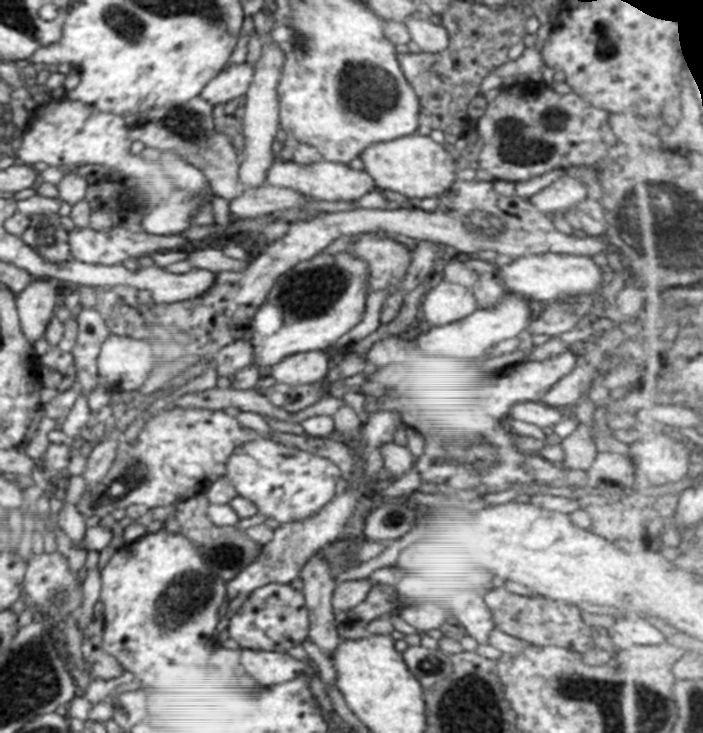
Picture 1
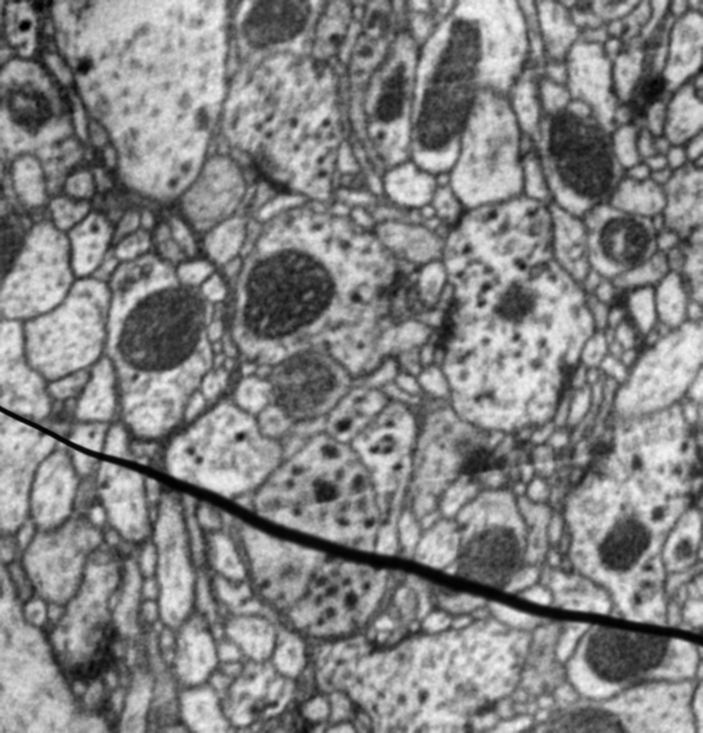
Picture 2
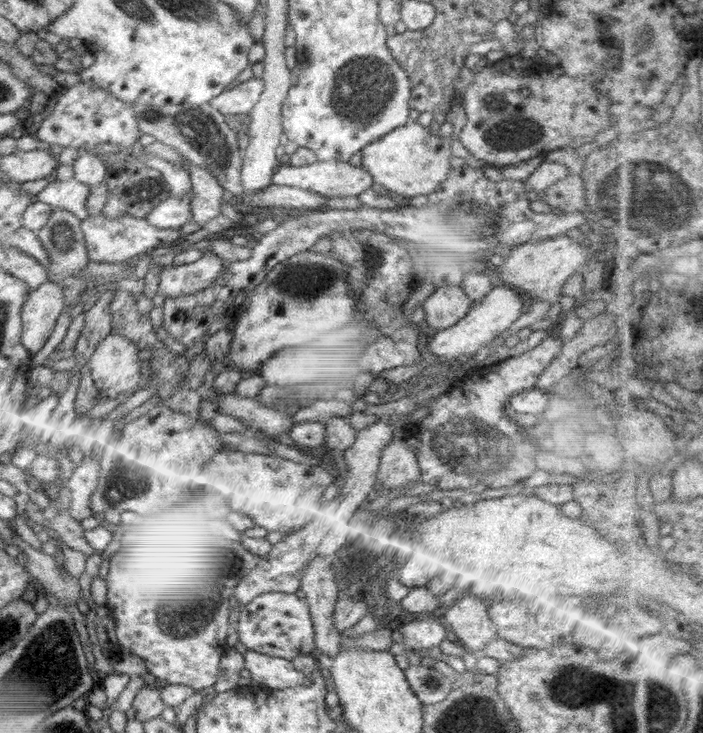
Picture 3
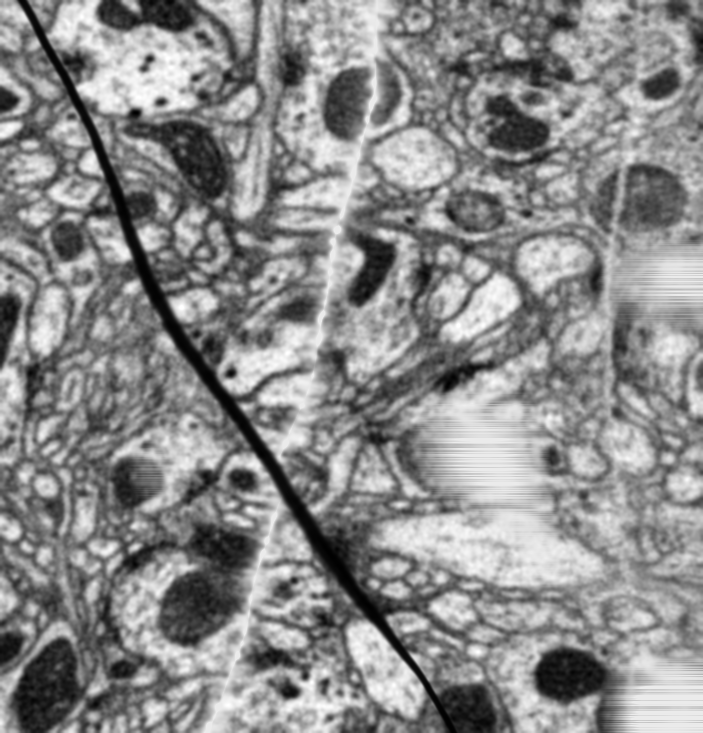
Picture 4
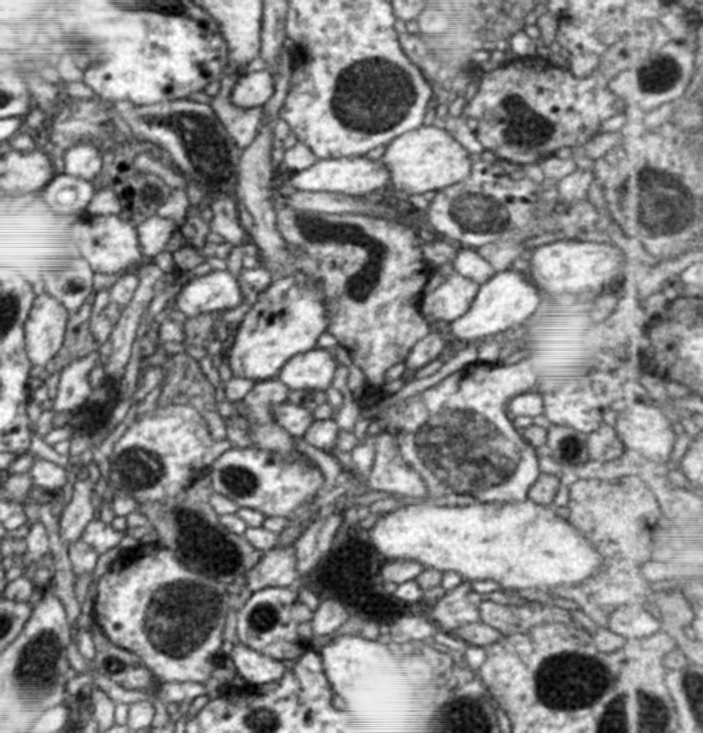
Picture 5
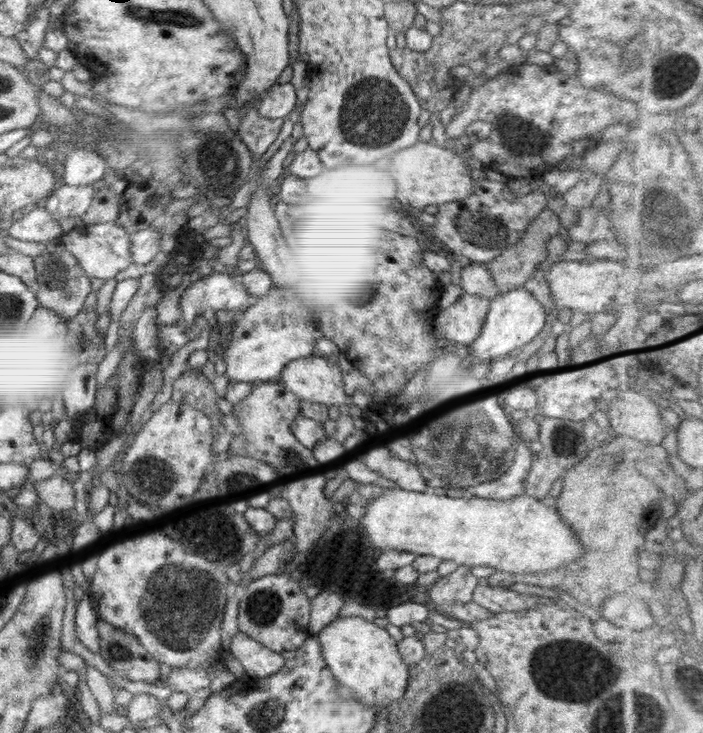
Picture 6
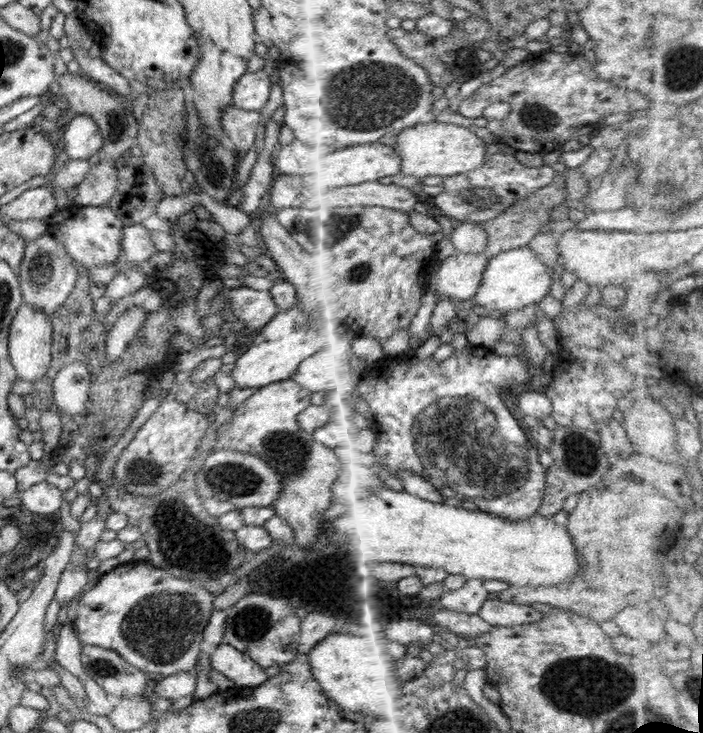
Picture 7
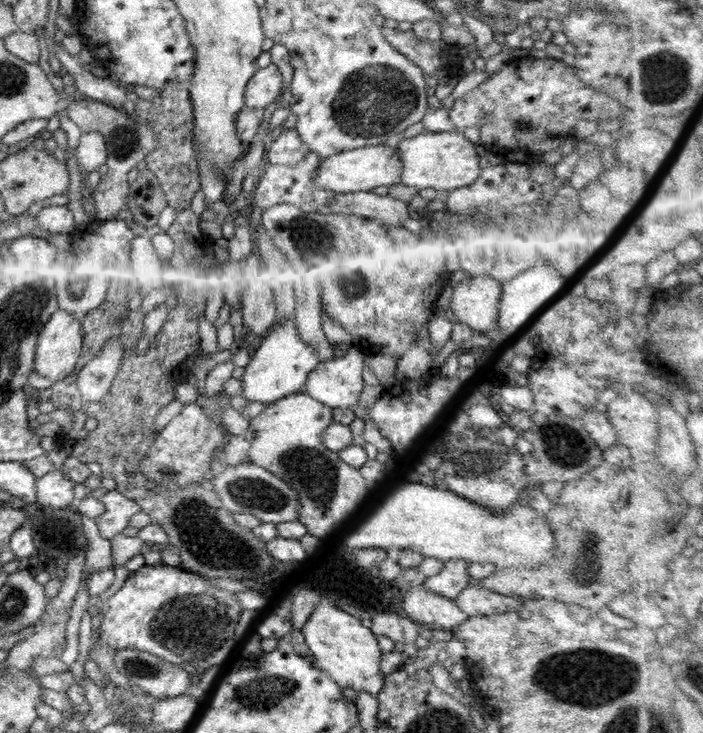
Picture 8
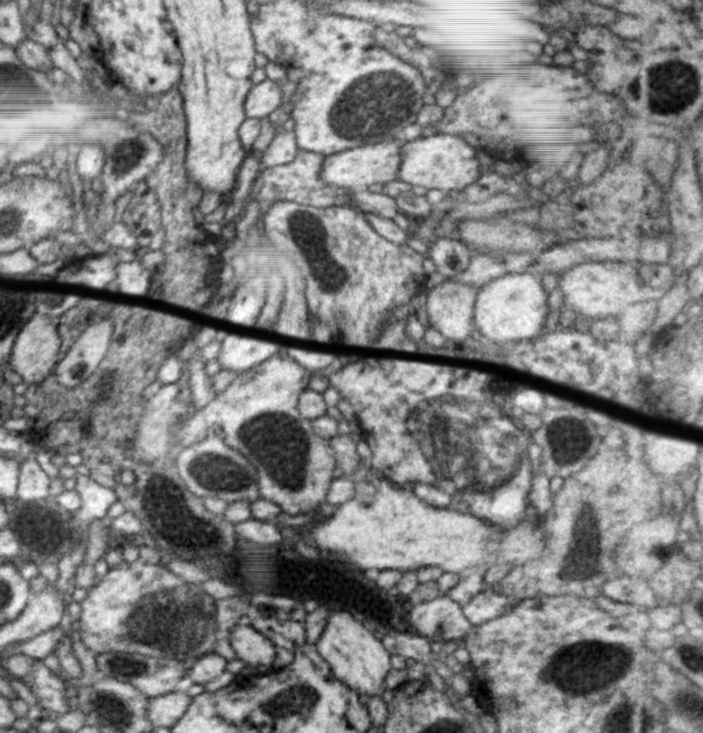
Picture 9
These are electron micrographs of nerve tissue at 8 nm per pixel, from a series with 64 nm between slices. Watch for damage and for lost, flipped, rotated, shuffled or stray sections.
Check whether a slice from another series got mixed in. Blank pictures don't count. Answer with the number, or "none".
2

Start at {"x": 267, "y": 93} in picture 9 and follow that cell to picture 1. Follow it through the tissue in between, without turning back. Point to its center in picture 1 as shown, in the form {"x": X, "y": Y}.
{"x": 227, "y": 85}

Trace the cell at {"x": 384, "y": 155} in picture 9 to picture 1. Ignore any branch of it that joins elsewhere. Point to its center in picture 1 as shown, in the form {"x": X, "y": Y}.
{"x": 325, "y": 181}

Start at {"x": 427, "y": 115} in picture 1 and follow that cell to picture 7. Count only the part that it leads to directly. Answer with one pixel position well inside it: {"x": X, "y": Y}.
{"x": 448, "y": 58}

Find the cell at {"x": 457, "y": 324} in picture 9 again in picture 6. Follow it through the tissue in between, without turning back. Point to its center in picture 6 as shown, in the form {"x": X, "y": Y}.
{"x": 464, "y": 323}

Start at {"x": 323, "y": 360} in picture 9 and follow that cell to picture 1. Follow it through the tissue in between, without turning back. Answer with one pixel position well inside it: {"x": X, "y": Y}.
{"x": 311, "y": 368}

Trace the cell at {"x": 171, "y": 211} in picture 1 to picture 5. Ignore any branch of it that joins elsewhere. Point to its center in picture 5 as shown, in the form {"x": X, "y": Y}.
{"x": 154, "y": 234}

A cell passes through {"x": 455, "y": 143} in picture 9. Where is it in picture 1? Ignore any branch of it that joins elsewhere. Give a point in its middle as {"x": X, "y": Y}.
{"x": 419, "y": 168}

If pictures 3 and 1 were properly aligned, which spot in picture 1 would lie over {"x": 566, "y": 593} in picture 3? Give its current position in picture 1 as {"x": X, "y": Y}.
{"x": 570, "y": 596}

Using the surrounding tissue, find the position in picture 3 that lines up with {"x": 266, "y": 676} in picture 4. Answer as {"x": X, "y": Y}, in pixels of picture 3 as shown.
{"x": 245, "y": 707}

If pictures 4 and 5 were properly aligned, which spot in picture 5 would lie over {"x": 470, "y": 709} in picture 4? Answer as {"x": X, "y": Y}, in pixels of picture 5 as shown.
{"x": 470, "y": 715}

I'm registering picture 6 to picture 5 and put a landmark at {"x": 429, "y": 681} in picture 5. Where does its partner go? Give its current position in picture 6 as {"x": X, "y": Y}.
{"x": 427, "y": 660}

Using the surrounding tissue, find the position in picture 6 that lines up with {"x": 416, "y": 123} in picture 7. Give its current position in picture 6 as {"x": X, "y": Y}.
{"x": 410, "y": 144}

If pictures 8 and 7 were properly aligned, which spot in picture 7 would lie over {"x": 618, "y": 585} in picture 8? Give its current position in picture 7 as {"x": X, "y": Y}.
{"x": 621, "y": 594}

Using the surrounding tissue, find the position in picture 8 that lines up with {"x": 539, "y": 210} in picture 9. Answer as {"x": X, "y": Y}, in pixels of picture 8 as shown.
{"x": 545, "y": 203}

